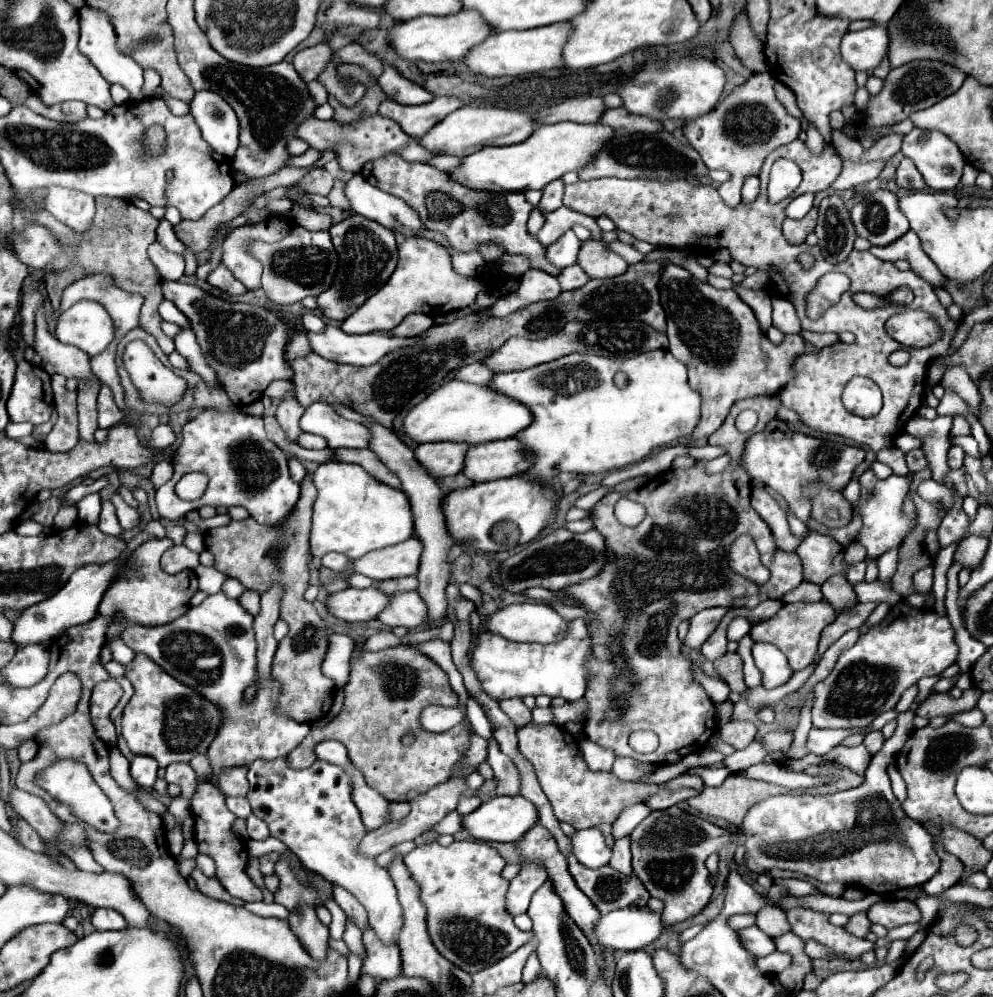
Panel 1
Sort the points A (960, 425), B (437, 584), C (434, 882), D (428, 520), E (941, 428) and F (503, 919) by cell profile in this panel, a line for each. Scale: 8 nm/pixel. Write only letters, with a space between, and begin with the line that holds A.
A
B D
C F
E

